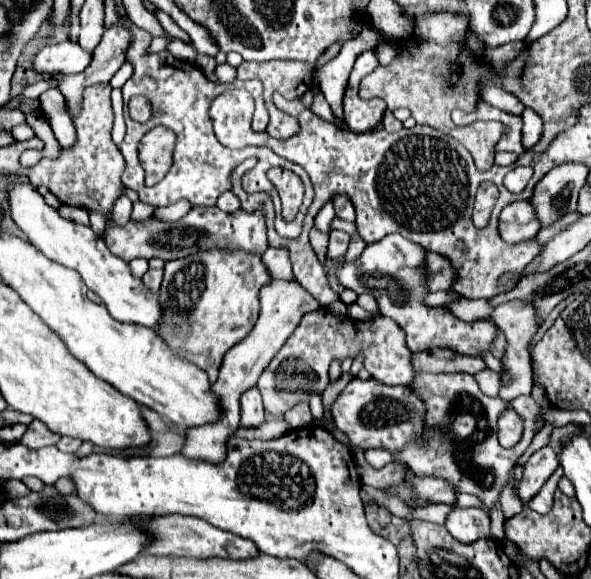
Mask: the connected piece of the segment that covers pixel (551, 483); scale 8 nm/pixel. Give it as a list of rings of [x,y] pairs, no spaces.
[[[557,467],[557,471],[545,481],[545,485],[541,487],[541,491],[535,497],[531,497],[525,505],[531,507],[531,509],[535,509],[537,513],[547,513],[551,509],[551,505],[553,505],[553,493],[555,493],[557,483],[559,483],[561,477],[563,477],[563,469]]]

